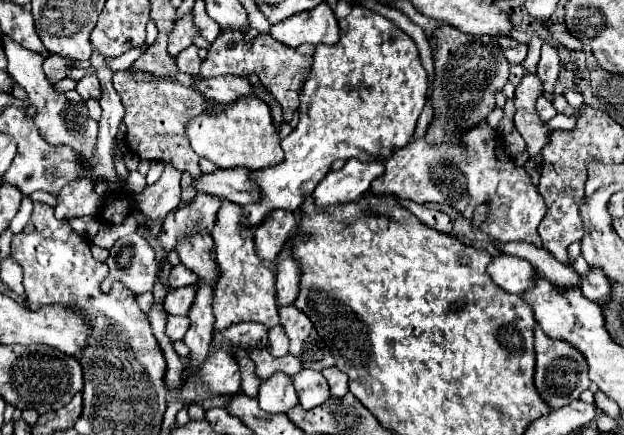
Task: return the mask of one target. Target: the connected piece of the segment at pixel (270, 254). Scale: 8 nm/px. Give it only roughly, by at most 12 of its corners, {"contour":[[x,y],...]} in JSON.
{"contour":[[274,209],[254,229],[256,253],[274,263],[294,233],[292,211]]}

